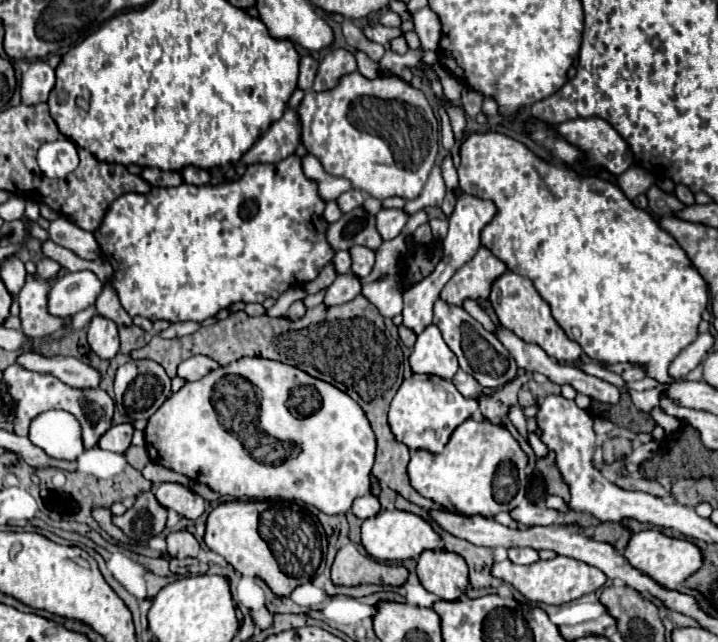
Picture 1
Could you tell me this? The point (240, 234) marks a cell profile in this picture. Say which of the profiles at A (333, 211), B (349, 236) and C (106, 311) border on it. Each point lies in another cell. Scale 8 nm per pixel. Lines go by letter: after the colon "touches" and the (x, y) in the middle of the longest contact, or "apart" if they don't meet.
A: touches (323, 216)
B: touches (328, 241)
C: touches (119, 300)

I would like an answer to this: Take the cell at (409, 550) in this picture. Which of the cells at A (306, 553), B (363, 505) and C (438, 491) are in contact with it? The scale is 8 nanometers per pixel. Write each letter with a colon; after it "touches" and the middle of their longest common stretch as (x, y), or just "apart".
A: apart
B: touches (371, 517)
C: apart

